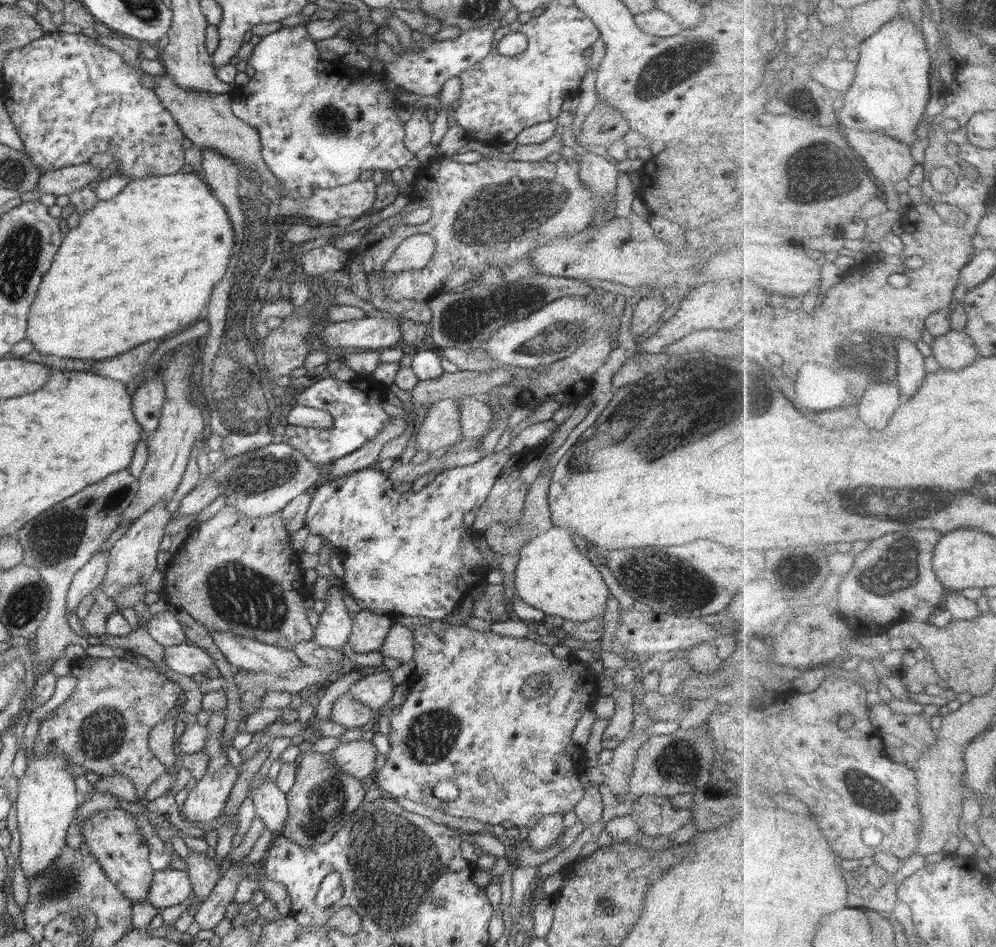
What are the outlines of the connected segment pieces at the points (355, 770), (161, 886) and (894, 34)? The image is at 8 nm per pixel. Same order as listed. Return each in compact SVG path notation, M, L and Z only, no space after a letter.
M359 739L348 743L339 743L330 755L335 768L362 781L375 772L376 752L372 741Z
M165 869L153 873L147 901L158 908L170 908L184 902L192 894L190 877L186 872Z
M899 17L896 23L888 23L884 25L876 34L873 34L871 37L868 37L865 40L861 41L860 46L861 54L858 67L858 74L854 84L850 87L850 90L844 95L841 99L844 101L844 107L839 112L839 118L841 122L844 122L842 128L854 128L854 130L866 130L872 132L879 132L880 134L887 134L892 138L897 138L906 144L909 144L914 148L914 144L918 142L918 130L920 130L920 124L922 120L926 118L926 112L928 112L928 104L931 103L931 98L933 97L932 90L932 75L931 75L931 66L932 66L932 57L930 56L930 51L928 48L928 41L925 37L925 32L923 31L923 26L919 26L917 22L910 20L909 18Z

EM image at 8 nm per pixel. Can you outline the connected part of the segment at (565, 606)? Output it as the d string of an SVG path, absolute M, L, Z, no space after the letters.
M551 526L546 532L535 536L524 544L518 553L519 558L514 572L514 588L516 589L515 593L522 601L542 610L545 615L560 616L565 620L583 623L603 614L611 593L606 582L602 580L600 572L586 558L586 554L582 554L576 548L572 538L566 529Z

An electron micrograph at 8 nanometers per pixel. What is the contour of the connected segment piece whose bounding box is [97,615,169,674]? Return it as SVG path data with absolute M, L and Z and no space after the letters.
M143 615L139 618L139 628L134 629L126 636L98 635L102 639L102 646L111 646L112 648L124 648L128 651L134 651L144 655L146 658L152 659L153 663L161 670L161 674L169 669L164 664L164 649L158 644L147 631L147 621L149 615Z

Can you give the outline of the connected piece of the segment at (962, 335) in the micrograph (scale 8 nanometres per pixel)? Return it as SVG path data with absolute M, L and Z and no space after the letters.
M965 331L950 333L936 338L932 345L937 362L944 369L960 372L979 359L979 350L974 338Z

